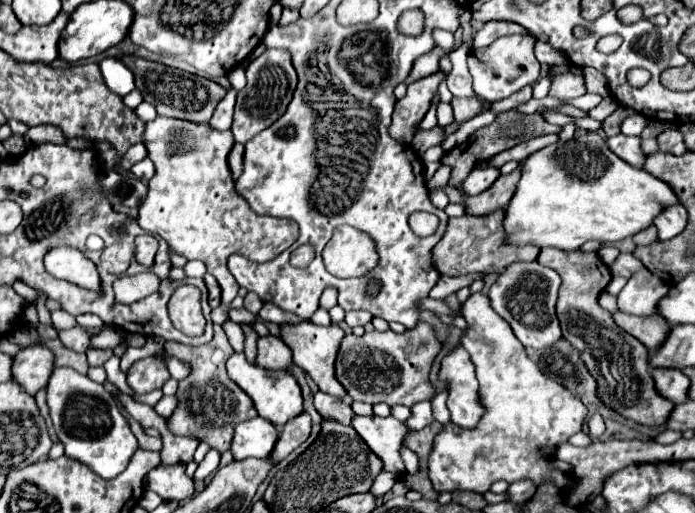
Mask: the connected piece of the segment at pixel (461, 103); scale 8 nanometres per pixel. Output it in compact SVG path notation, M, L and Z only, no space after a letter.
M452 97L450 101L452 109L454 109L454 117L456 121L468 121L472 119L480 109L482 109L482 103L474 97L468 97L468 99L458 99L458 97Z

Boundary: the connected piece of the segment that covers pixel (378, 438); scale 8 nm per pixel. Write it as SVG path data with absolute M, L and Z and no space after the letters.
M354 415L352 427L366 441L366 445L382 459L384 471L390 471L390 473L404 471L404 463L400 459L398 449L402 445L402 437L408 433L408 429L402 425L402 421L398 421L394 417Z

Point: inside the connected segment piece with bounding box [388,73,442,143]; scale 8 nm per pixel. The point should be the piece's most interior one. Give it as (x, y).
(409, 110)

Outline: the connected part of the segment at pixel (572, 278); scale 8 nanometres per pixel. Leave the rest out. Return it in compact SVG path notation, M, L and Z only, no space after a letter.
M550 247L542 249L536 261L558 271L562 279L556 305L562 335L580 351L582 361L586 363L590 375L594 375L598 383L598 397L624 419L648 427L658 427L666 423L674 405L668 399L662 399L654 389L654 379L648 373L646 361L648 349L636 337L630 337L626 331L622 331L614 323L612 315L598 305L600 293L612 279L610 269L600 261L596 253L584 251L566 253Z

